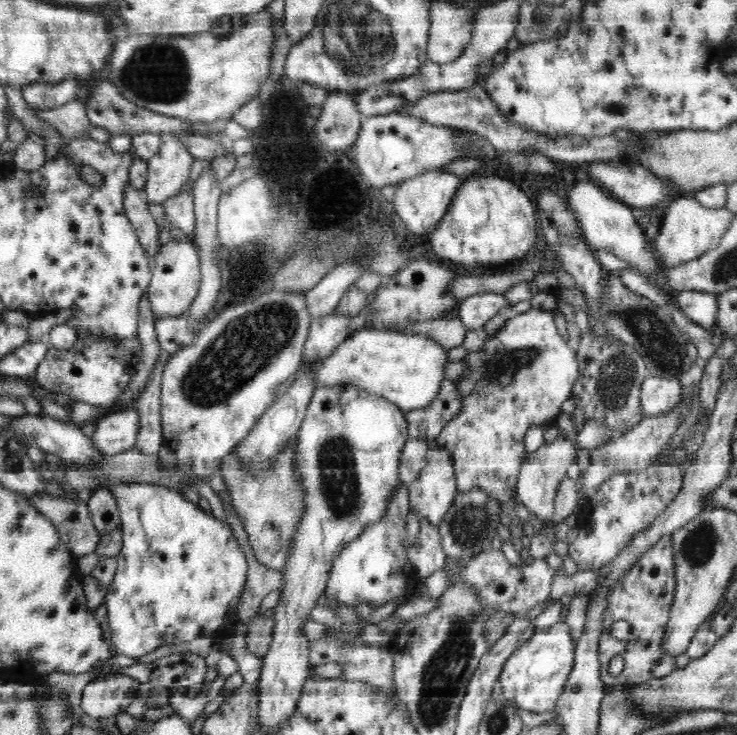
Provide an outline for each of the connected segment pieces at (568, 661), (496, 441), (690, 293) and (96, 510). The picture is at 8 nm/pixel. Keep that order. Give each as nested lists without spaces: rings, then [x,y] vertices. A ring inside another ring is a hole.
[[[565,621],[557,622],[547,630],[536,630],[530,640],[521,644],[502,667],[497,680],[502,684],[502,697],[528,712],[540,714],[553,711],[573,670],[575,646],[571,627]]]
[[[536,309],[517,314],[496,336],[485,338],[483,349],[467,351],[461,360],[468,372],[455,386],[458,393],[462,394],[464,410],[446,423],[440,435],[434,439],[436,449],[448,451],[452,456],[459,494],[466,494],[476,487],[476,490],[486,492],[490,498],[507,506],[517,493],[517,476],[521,462],[527,455],[526,431],[530,426],[538,429],[554,423],[561,414],[562,404],[572,396],[573,386],[579,375],[577,351],[558,333],[554,315],[552,311]]]
[[[683,290],[673,298],[680,312],[698,326],[709,329],[717,324],[719,300],[716,295],[708,291]]]
[[[97,487],[91,491],[87,508],[100,537],[109,536],[115,529],[120,530],[122,520],[119,516],[118,503],[104,487]]]

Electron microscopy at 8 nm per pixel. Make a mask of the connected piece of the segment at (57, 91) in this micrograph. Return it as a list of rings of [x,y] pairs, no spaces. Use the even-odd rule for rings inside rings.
[[[68,80],[54,85],[36,82],[20,89],[30,107],[46,110],[62,108],[70,101],[78,100],[78,92],[82,92],[80,86]]]

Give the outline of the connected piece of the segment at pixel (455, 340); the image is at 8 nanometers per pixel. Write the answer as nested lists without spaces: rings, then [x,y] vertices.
[[[458,316],[442,318],[442,320],[432,320],[432,322],[416,323],[412,326],[417,334],[433,338],[434,342],[441,343],[446,348],[461,346],[466,334],[466,326]]]

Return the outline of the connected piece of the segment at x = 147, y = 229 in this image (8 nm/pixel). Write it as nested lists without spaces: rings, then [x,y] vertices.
[[[129,183],[124,198],[124,207],[126,216],[130,219],[134,232],[138,235],[139,244],[146,251],[146,256],[157,256],[156,252],[161,252],[162,244],[158,241],[157,221],[152,217],[148,209],[148,201],[142,191],[134,189]]]

